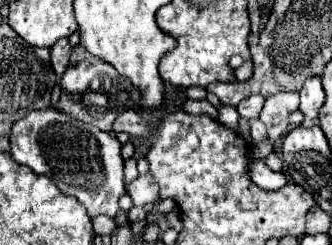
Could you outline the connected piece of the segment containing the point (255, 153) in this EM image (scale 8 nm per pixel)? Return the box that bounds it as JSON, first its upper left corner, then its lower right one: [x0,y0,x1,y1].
[250,92,300,158]

